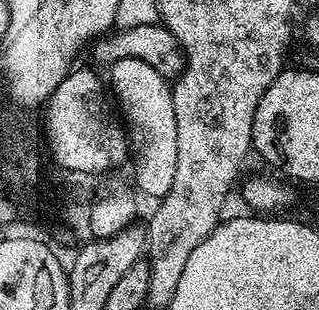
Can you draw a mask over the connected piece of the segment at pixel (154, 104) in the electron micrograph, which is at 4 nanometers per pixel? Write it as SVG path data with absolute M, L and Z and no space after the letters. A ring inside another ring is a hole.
M139 58L116 60L108 69L113 83L112 95L121 103L120 115L131 145L131 165L136 191L160 198L169 193L173 181L175 129L173 126L173 94L166 77L159 75ZM125 115L125 116L124 116Z

